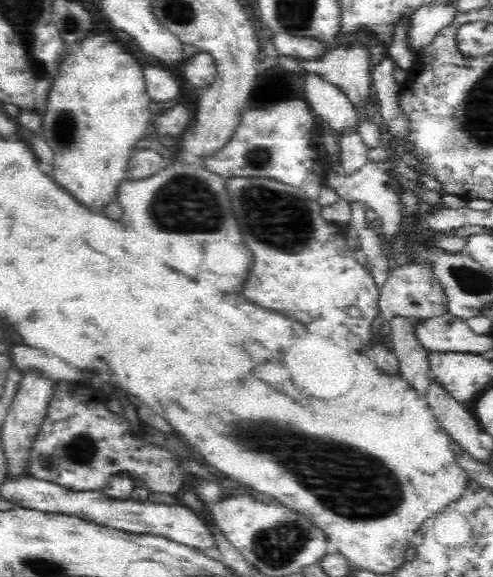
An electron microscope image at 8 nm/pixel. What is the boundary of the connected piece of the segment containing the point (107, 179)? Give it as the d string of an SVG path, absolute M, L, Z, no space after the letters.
M113 34L87 36L75 44L64 58L60 74L52 84L47 106L42 117L43 136L53 150L53 178L58 186L73 196L78 204L89 210L102 210L102 206L117 200L117 189L127 176L128 162L134 153L133 144L143 141L151 123L151 97L147 94L144 69L135 55L125 49Z

